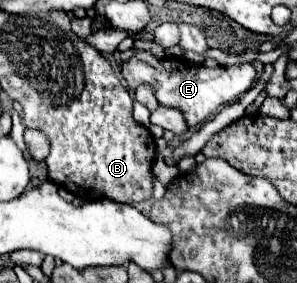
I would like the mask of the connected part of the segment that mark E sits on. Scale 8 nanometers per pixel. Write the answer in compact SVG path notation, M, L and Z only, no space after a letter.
M136 49L132 59L122 63L122 77L126 79L130 89L136 89L140 83L152 87L160 105L182 111L186 123L194 127L198 123L208 121L222 107L226 107L232 99L244 95L256 81L256 69L252 67L252 63L208 69L204 65L190 65L180 57L158 59L150 51Z

